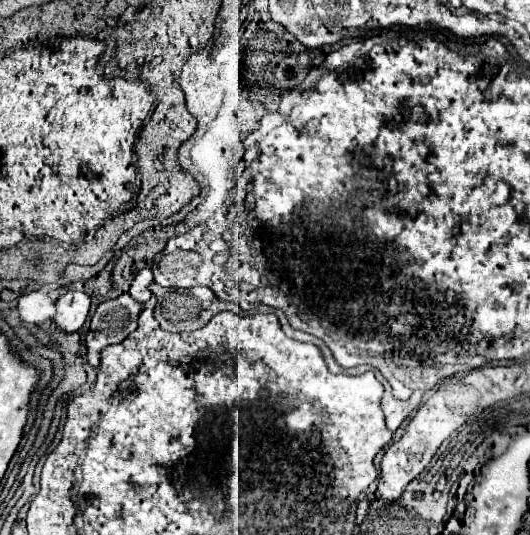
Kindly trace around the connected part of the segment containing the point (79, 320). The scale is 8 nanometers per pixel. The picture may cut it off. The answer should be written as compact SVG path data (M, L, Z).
M65 290L57 298L57 314L55 324L61 326L65 332L77 332L85 324L85 318L89 314L91 296L79 290Z

